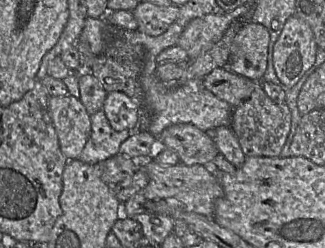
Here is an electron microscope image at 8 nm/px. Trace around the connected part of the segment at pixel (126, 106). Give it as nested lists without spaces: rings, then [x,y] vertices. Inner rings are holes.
[[[113,91],[107,94],[103,111],[114,130],[135,131],[140,125],[141,107],[141,102],[123,92]]]

